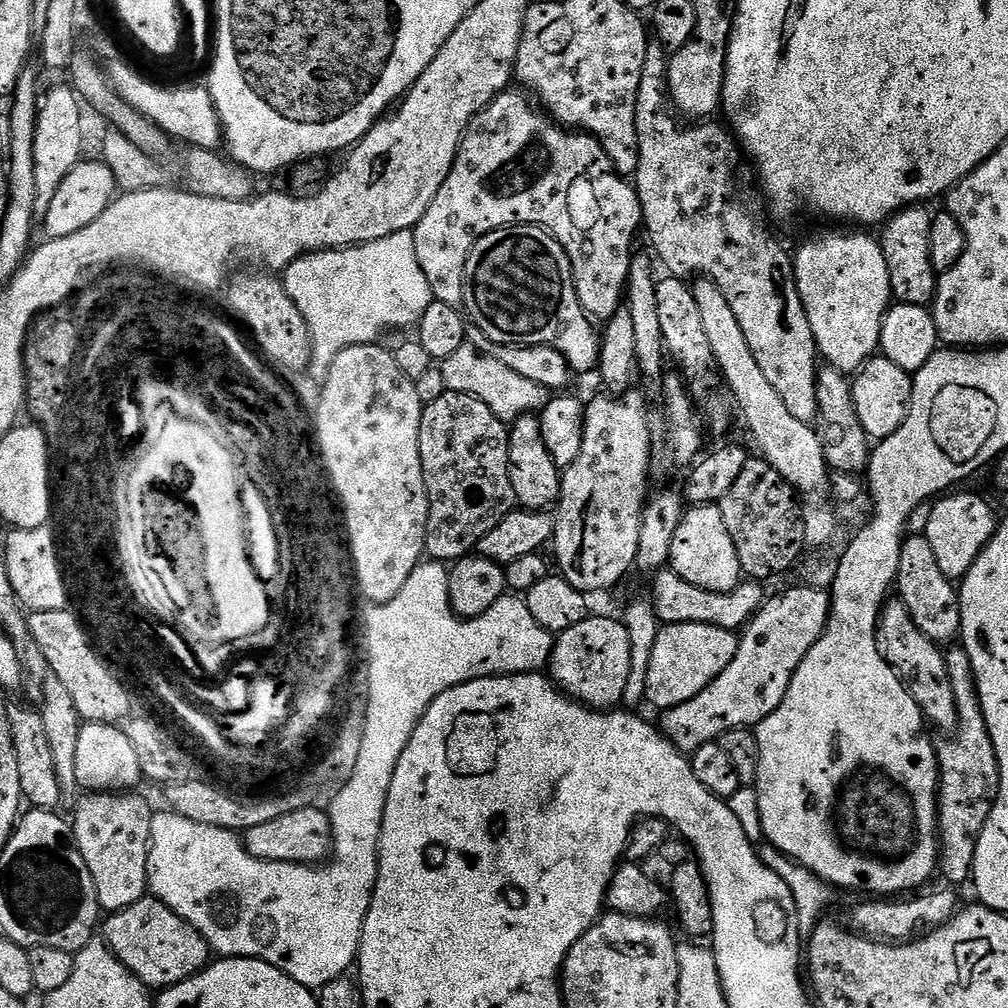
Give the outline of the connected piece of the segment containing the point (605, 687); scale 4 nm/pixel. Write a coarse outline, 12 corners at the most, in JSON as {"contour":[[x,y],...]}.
{"contour":[[592,614],[555,637],[550,676],[596,710],[621,703],[630,639]]}

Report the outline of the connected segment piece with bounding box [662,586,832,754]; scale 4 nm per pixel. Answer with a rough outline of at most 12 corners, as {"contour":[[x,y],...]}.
{"contour":[[769,595],[738,654],[663,713],[685,754],[755,729],[786,698],[832,602]]}

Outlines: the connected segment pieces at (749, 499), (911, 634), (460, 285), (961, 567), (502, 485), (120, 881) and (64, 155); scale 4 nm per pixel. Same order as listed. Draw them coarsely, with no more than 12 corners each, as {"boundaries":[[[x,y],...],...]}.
{"boundaries":[[[750,458],[718,507],[741,573],[768,582],[806,551],[801,497]],[[899,598],[876,625],[882,658],[925,721],[960,723],[945,653]],[[505,90],[412,236],[434,299],[536,224],[593,318],[621,308],[638,194],[599,140]],[[972,492],[937,499],[923,536],[946,579],[963,580],[996,532]],[[473,395],[425,405],[424,550],[475,553],[506,514],[509,427]],[[94,792],[71,821],[105,913],[149,895],[151,808]],[[47,89],[36,114],[34,210],[48,215],[82,160],[78,95]]]}

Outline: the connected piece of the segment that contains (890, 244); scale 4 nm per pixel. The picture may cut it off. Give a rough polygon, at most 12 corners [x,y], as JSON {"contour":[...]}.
{"contour":[[900,209],[879,233],[893,297],[931,305],[933,213]]}

